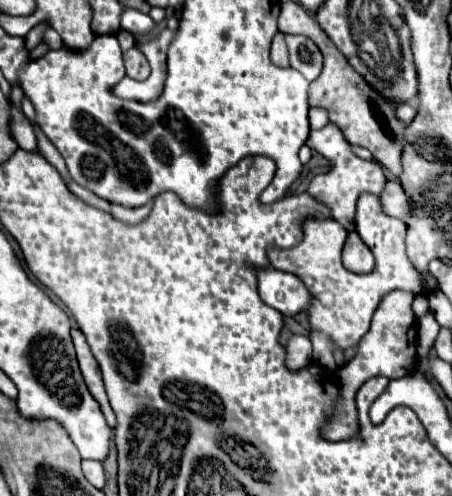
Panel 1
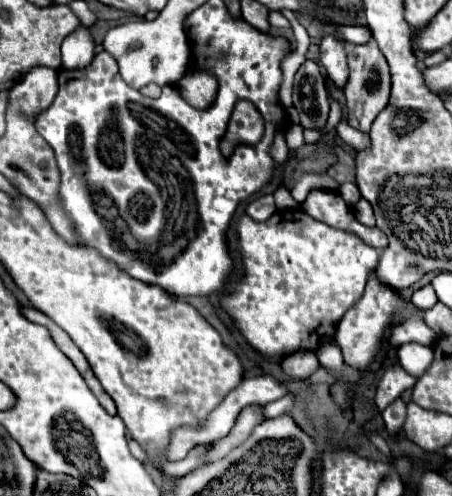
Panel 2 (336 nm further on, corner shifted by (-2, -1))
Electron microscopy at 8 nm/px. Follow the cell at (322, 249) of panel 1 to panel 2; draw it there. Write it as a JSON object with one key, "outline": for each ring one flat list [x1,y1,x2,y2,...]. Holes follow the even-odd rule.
{"outline":[[302,209,276,211,268,221,258,223,248,215,242,215,236,223,238,251,242,257,244,277,242,283,232,291,224,291,220,307,230,315,236,329,246,341,264,355,290,355,300,349,316,351,326,339,330,341,336,333,336,325,342,315,362,297,368,275,378,263,378,251,354,239,346,231,326,227,326,223,314,221]]}

